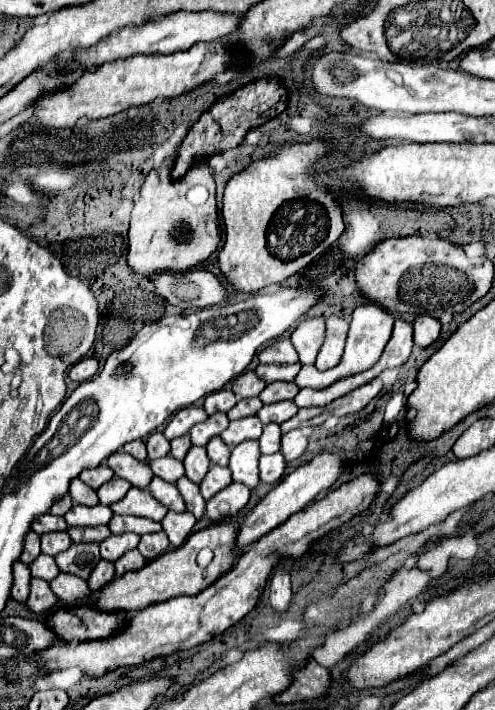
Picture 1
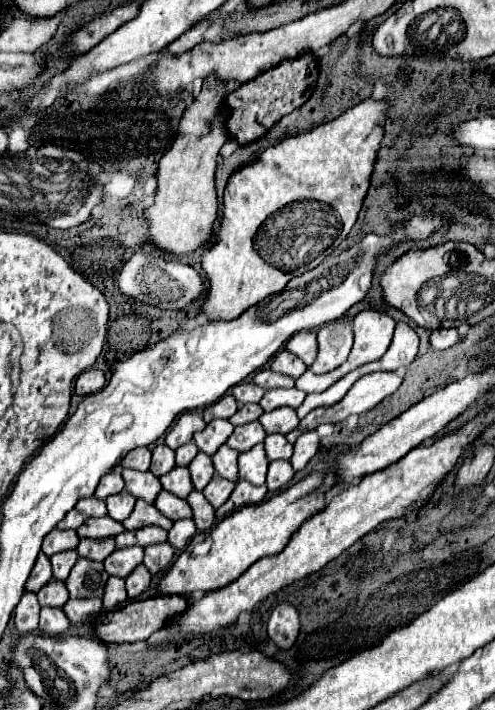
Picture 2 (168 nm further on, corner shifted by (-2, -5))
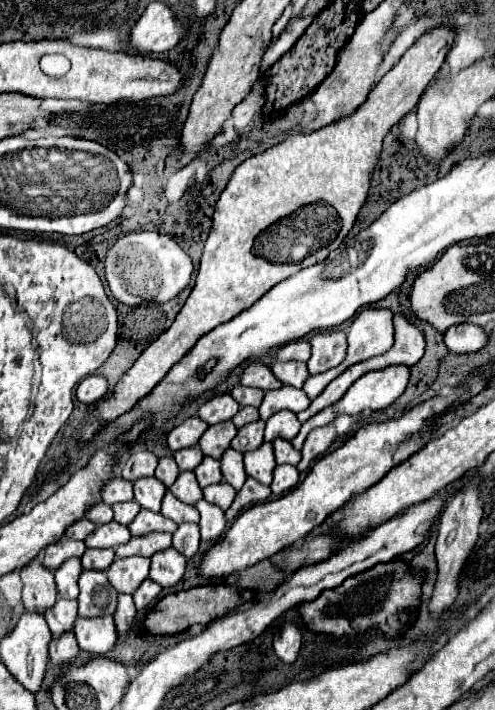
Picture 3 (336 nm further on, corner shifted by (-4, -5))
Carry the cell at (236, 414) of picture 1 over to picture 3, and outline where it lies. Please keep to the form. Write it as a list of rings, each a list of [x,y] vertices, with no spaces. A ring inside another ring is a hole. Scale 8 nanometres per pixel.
[[[241,407],[231,421],[233,421],[235,427],[239,429],[239,427],[243,427],[243,425],[247,425],[247,423],[257,421],[257,419],[259,419],[259,411],[257,411],[255,407]]]

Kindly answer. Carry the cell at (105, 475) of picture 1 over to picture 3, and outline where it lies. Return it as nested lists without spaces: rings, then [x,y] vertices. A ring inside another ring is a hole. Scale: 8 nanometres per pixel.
[[[115,477],[115,481],[111,479],[103,487],[103,503],[107,503],[107,505],[131,501],[131,499],[133,499],[133,483],[123,481],[121,477]]]

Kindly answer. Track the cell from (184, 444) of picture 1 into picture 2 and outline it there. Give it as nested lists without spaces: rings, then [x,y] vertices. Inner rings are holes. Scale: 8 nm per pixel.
[[[189,441],[189,443],[181,445],[175,453],[177,453],[177,465],[187,467],[193,461],[193,457],[199,453],[199,449],[197,449],[197,445],[193,441]]]

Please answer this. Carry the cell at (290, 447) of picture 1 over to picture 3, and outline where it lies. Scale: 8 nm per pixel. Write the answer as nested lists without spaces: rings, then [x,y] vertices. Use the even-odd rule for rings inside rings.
[[[333,423],[331,425],[325,425],[325,427],[319,427],[319,429],[313,429],[309,433],[309,437],[305,439],[305,445],[303,445],[303,459],[299,463],[299,471],[305,471],[313,459],[317,459],[319,455],[323,455],[329,445],[335,441],[337,433],[335,433],[335,427]]]

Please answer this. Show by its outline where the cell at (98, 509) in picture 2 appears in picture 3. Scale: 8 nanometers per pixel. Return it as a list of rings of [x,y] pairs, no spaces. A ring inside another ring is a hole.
[[[101,500],[97,501],[85,515],[89,521],[93,521],[95,525],[103,525],[103,523],[111,523],[113,521],[113,509],[109,505],[105,505]]]

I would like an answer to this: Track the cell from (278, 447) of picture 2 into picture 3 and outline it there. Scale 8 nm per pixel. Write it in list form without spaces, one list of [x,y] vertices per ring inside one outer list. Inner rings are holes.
[[[275,439],[273,441],[273,447],[275,447],[275,459],[277,459],[277,463],[297,465],[301,461],[301,451],[297,451],[289,441]]]

